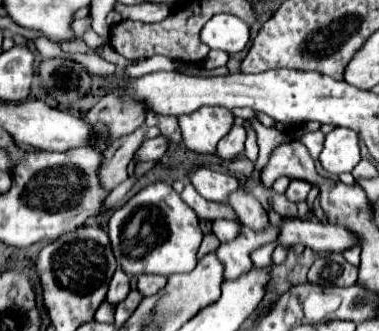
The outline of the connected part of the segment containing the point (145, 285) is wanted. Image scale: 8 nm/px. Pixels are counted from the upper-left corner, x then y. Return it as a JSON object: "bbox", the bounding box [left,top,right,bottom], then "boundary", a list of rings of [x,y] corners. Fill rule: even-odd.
{"bbox":[136,275,166,295],"boundary":[[[140,275],[136,281],[136,289],[142,295],[154,295],[158,289],[162,289],[162,285],[166,285],[164,275]]]}

